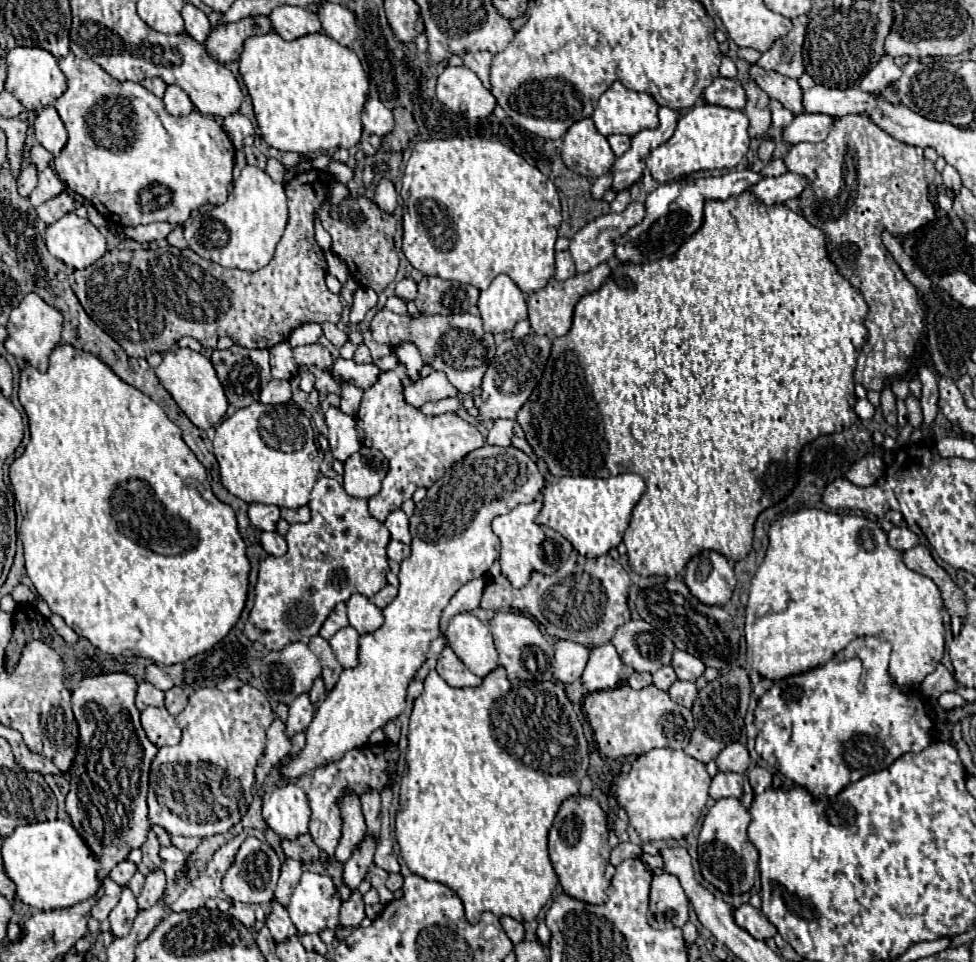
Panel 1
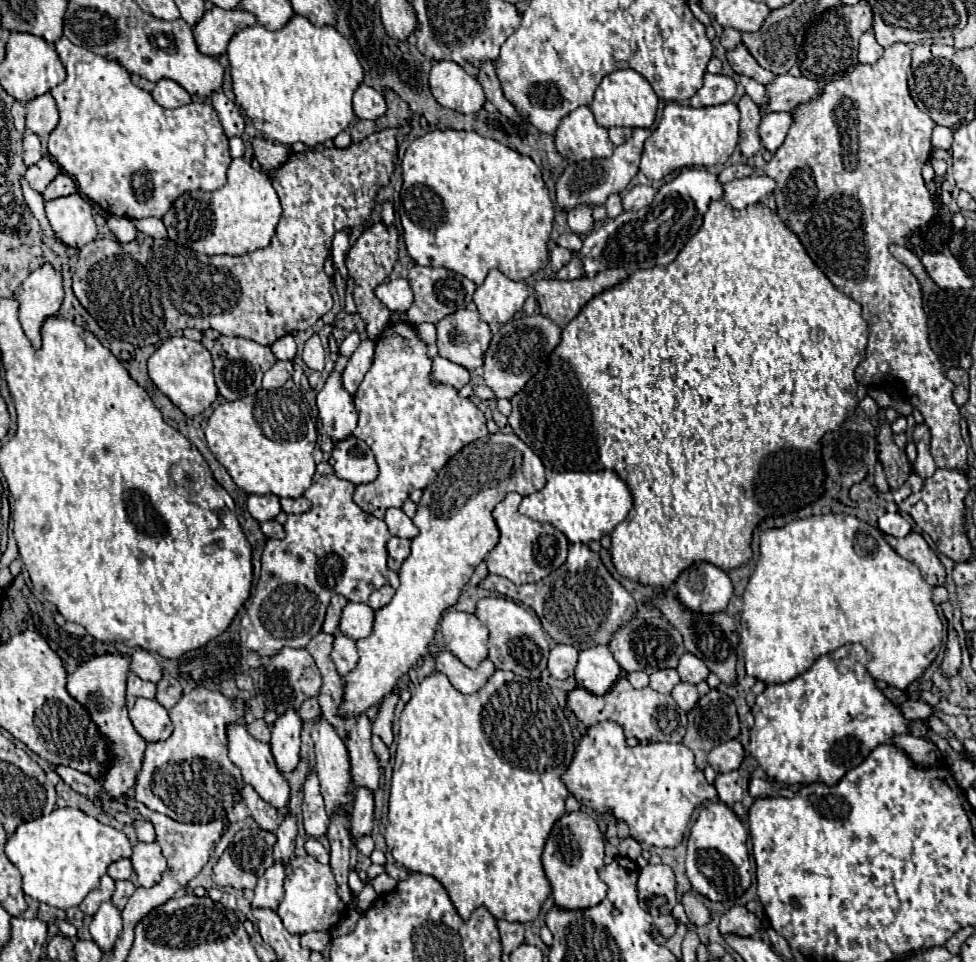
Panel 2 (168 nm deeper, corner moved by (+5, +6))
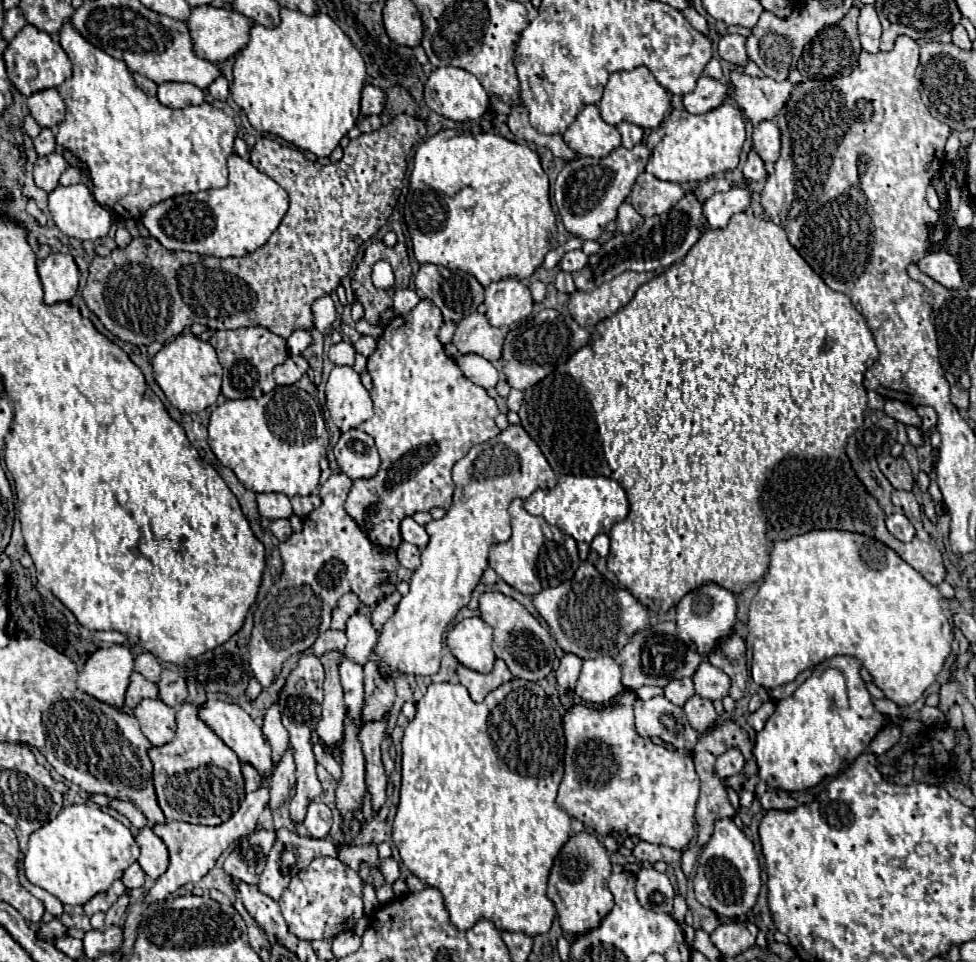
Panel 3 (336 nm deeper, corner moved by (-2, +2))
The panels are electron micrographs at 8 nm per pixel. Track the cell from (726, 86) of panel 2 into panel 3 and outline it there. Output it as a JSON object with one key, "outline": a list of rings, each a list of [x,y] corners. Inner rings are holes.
{"outline":[[[702,76],[696,84],[696,90],[686,94],[682,98],[682,102],[690,114],[706,114],[706,112],[722,106],[728,100],[728,94],[730,94],[730,90],[726,84],[722,84],[716,78]]]}

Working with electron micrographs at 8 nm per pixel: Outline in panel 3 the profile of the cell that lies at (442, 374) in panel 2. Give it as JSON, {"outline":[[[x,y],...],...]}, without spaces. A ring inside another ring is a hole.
{"outline":[[[478,354],[460,356],[456,358],[456,364],[464,372],[464,376],[468,376],[468,380],[472,380],[476,386],[494,388],[498,382],[498,370]]]}

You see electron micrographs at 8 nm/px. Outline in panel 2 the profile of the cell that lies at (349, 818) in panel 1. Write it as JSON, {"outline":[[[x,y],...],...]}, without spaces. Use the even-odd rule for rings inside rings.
{"outline":[[[323,716],[315,720],[311,738],[315,742],[315,770],[321,782],[321,794],[325,798],[327,812],[333,812],[333,804],[337,804],[337,800],[341,800],[341,792],[349,788],[349,754],[345,742],[337,736],[335,728]]]}

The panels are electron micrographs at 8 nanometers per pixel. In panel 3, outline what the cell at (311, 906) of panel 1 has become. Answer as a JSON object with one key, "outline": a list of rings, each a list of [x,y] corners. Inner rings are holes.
{"outline":[[[316,858],[312,860],[312,864],[306,870],[300,870],[290,886],[282,892],[282,898],[278,900],[282,916],[290,928],[290,932],[300,938],[300,940],[332,940],[336,934],[340,932],[348,932],[354,930],[356,922],[364,916],[364,908],[362,908],[362,880],[356,872],[352,872],[346,864],[342,864],[336,858]]]}

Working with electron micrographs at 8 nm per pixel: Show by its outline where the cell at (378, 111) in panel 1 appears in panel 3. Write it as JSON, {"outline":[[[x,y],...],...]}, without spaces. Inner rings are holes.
{"outline":[[[366,84],[362,90],[362,104],[360,104],[360,112],[364,116],[372,116],[372,114],[380,114],[384,110],[386,104],[386,96],[380,88]]]}

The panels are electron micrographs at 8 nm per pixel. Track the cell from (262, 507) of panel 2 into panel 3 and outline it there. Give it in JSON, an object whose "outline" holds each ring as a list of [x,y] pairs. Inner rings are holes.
{"outline":[[[258,494],[256,500],[258,500],[260,516],[264,516],[268,520],[292,516],[292,504],[286,494]]]}

